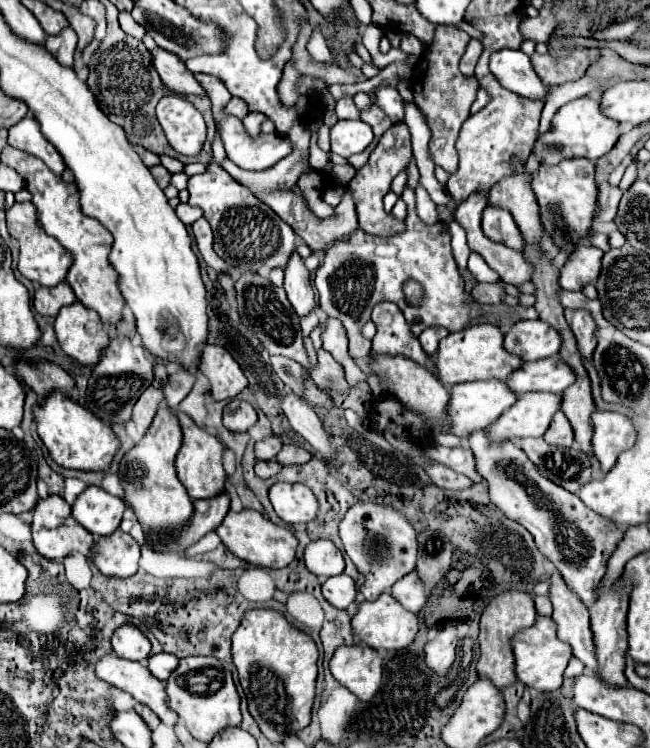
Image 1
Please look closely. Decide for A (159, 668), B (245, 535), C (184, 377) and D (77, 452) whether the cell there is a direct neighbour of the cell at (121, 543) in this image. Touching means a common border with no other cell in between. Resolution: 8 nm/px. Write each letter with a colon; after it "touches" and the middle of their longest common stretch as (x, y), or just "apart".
A: apart
B: apart
C: apart
D: apart

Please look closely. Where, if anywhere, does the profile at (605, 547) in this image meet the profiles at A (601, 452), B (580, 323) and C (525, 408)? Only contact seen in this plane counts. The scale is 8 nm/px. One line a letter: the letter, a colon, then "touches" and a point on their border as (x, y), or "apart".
A: apart
B: apart
C: touches (495, 443)

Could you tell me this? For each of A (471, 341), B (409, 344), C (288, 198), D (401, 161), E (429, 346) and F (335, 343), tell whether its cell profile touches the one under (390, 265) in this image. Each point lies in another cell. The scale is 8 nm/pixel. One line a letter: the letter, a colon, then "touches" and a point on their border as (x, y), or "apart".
A: touches (465, 328)
B: touches (401, 312)
C: touches (341, 240)
D: touches (383, 236)
E: touches (435, 326)
F: touches (341, 324)

